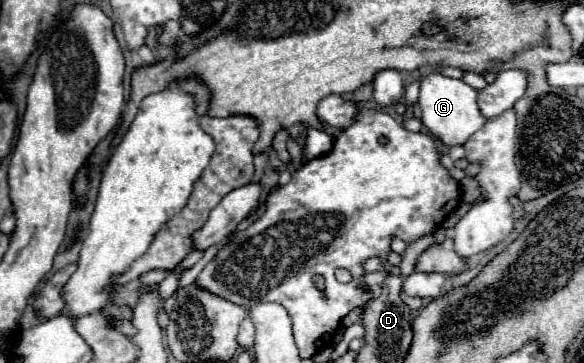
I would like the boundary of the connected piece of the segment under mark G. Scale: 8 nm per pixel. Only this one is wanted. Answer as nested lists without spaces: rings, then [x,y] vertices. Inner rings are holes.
[[[429,70],[421,76],[419,106],[421,106],[421,112],[423,112],[421,122],[445,146],[465,144],[465,140],[485,124],[485,118],[483,118],[479,106],[477,106],[477,90],[471,88],[469,84],[465,84],[463,80],[443,76],[435,70]]]

